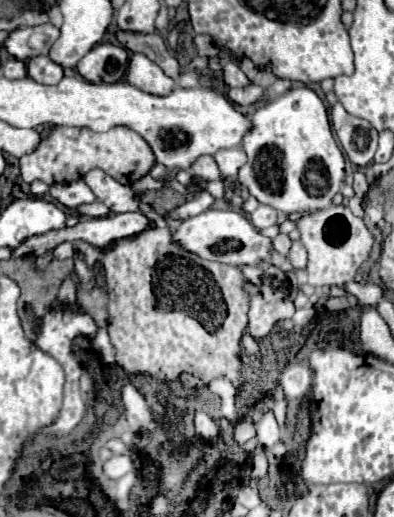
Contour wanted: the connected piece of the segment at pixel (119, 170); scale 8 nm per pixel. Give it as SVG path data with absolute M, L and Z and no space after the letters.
M52 126L46 140L40 140L34 152L20 158L20 170L24 182L42 180L46 184L60 184L72 182L82 178L92 168L102 168L108 176L122 184L132 184L144 174L150 172L154 166L154 154L150 146L130 128L118 126L104 134L92 132L90 128L66 128L66 126Z

